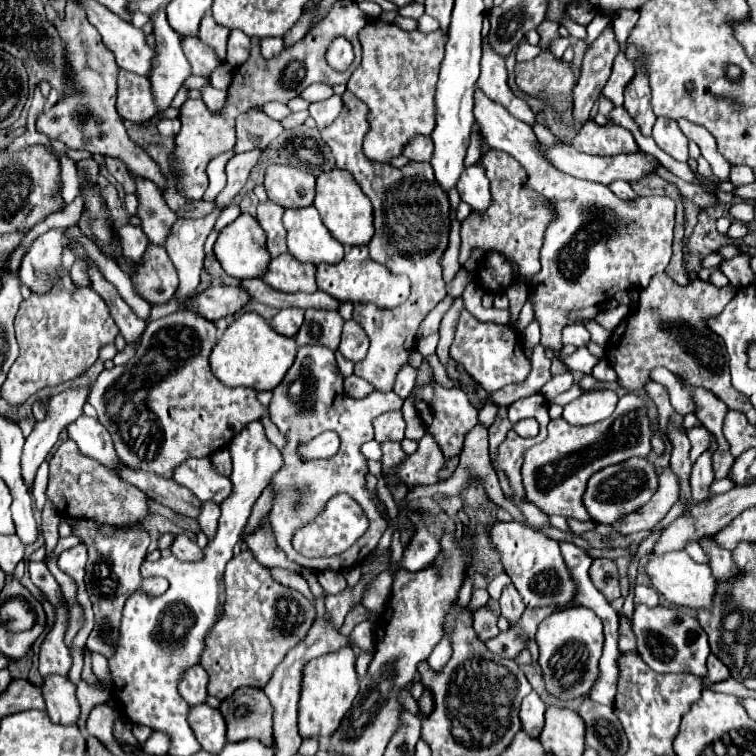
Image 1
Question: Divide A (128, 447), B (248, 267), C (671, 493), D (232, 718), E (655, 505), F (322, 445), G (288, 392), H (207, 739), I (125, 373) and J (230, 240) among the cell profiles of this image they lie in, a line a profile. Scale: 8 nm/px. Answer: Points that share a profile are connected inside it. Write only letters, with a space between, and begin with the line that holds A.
A I
B J
C E
D
F
G
H

